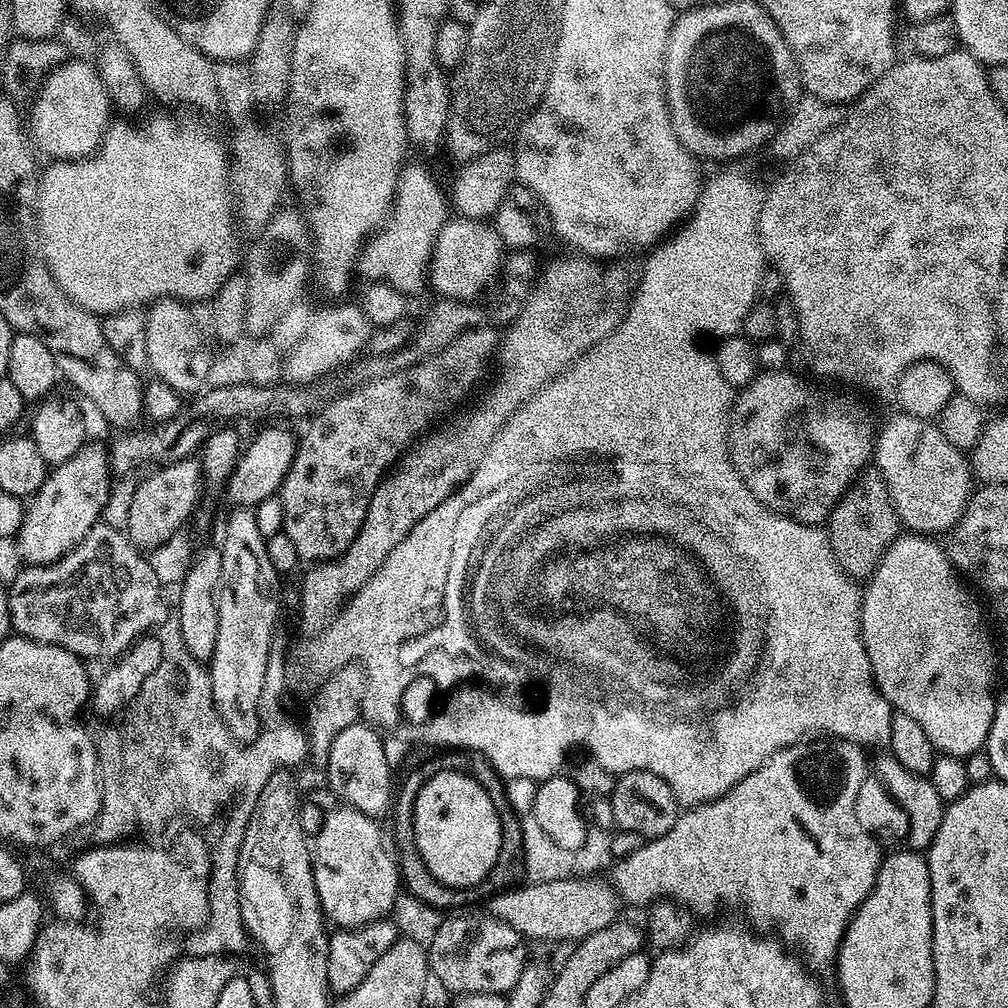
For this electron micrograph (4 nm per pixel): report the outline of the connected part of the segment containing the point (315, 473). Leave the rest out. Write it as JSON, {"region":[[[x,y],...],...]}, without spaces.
{"region":[[[492,326],[468,328],[458,338],[454,338],[446,350],[434,354],[434,358],[426,358],[426,362],[418,362],[418,366],[398,370],[398,374],[386,374],[386,378],[357,383],[353,392],[330,401],[325,408],[323,405],[307,421],[308,429],[304,437],[299,437],[290,470],[281,482],[278,493],[284,515],[283,532],[290,542],[294,542],[294,550],[298,550],[301,561],[334,560],[347,550],[350,542],[354,542],[366,518],[370,498],[385,472],[437,421],[459,409],[477,391],[476,383],[485,379],[488,360],[490,368],[490,361],[498,351],[498,332],[495,330]]]}

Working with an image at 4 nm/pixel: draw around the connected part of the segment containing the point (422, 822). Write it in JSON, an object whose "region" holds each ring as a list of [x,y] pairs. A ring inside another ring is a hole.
{"region":[[[461,770],[434,774],[418,790],[413,832],[418,854],[433,878],[450,888],[468,888],[488,879],[494,870],[505,830],[490,794],[482,790],[475,776]]]}

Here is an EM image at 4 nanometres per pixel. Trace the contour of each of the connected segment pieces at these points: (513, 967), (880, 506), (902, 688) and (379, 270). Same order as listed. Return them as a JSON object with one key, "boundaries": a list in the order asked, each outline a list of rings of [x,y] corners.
{"boundaries":[[[[462,914],[444,918],[427,945],[428,966],[435,983],[437,980],[451,994],[511,992],[518,978],[522,978],[524,965],[530,959],[525,937],[520,936],[518,930],[506,926],[506,922],[487,914],[458,915]]],[[[875,466],[865,468],[840,496],[828,515],[826,531],[834,550],[834,558],[845,576],[868,578],[881,567],[880,559],[889,555],[888,547],[895,542],[896,535],[902,532],[902,525],[894,510],[890,490]]],[[[912,534],[907,537],[908,556],[891,557],[892,568],[881,567],[878,574],[873,575],[867,581],[862,592],[860,602],[860,633],[866,646],[868,655],[868,666],[872,676],[876,679],[876,686],[880,693],[884,695],[892,704],[893,709],[902,714],[907,714],[909,718],[914,718],[918,726],[926,733],[926,738],[935,746],[937,753],[945,756],[959,756],[961,758],[981,751],[987,745],[990,726],[994,722],[994,710],[996,709],[996,652],[997,645],[994,643],[994,636],[988,633],[988,624],[984,621],[984,616],[980,613],[980,608],[976,605],[976,600],[964,589],[965,581],[961,579],[955,568],[952,567],[952,560],[948,557],[947,551],[935,544],[933,537],[928,534]]],[[[405,163],[396,183],[392,211],[360,249],[359,275],[364,275],[368,282],[394,286],[394,290],[409,298],[415,297],[415,292],[425,291],[434,242],[449,218],[450,200],[445,189],[440,189],[439,182],[422,165]]]]}

